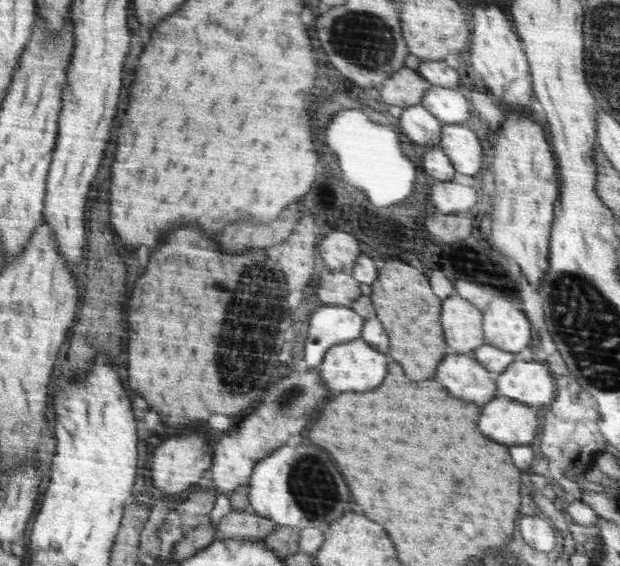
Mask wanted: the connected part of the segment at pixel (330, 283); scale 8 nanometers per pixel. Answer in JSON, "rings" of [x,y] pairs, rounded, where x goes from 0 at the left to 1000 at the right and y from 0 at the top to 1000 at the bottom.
{"rings":[[[523,477],[511,518],[521,535],[550,535],[565,542],[584,523],[581,502],[560,481]]]}

